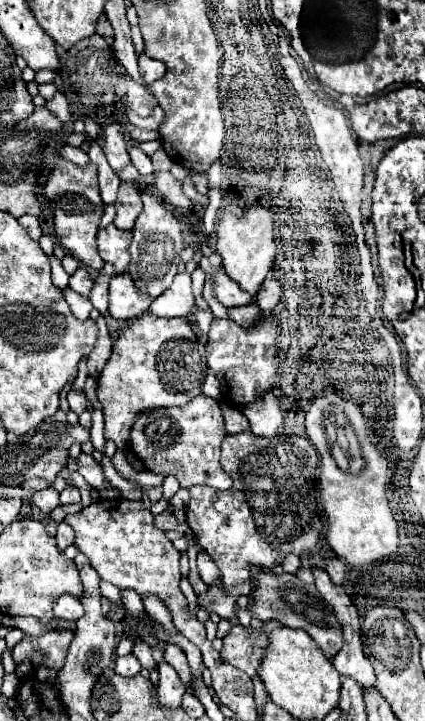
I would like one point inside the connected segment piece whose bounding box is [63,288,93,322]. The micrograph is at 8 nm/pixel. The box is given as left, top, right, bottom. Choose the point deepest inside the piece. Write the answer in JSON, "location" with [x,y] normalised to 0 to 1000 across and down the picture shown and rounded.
{"location":[188,424]}

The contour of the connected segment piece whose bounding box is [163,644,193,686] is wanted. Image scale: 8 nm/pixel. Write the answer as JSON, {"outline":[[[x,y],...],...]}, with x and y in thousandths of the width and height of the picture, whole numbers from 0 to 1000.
{"outline":[[[398,893],[398,896],[388,896],[388,910],[384,913],[388,913],[388,918],[398,918],[416,929],[426,946],[435,946],[435,951],[449,951],[454,935],[449,935],[449,926],[445,926],[445,918],[435,913],[435,904],[421,896]]]}

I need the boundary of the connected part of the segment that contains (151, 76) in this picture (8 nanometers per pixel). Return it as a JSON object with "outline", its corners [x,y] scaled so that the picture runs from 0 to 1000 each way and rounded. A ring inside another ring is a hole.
{"outline":[[[327,75],[327,100],[341,119],[355,119],[365,111],[374,111],[388,103],[388,92],[374,83],[360,83],[341,75]]]}

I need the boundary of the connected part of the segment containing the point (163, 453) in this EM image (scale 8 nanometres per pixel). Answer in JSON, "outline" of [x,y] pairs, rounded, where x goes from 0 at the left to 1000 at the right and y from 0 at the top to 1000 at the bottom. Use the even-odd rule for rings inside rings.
{"outline":[[[468,546],[426,566],[379,566],[322,574],[299,621],[336,641],[351,655],[384,660],[407,657],[426,677],[487,671],[515,680],[534,680],[548,674],[548,666],[525,655],[515,644],[520,613],[529,602],[525,574],[511,555]]]}

